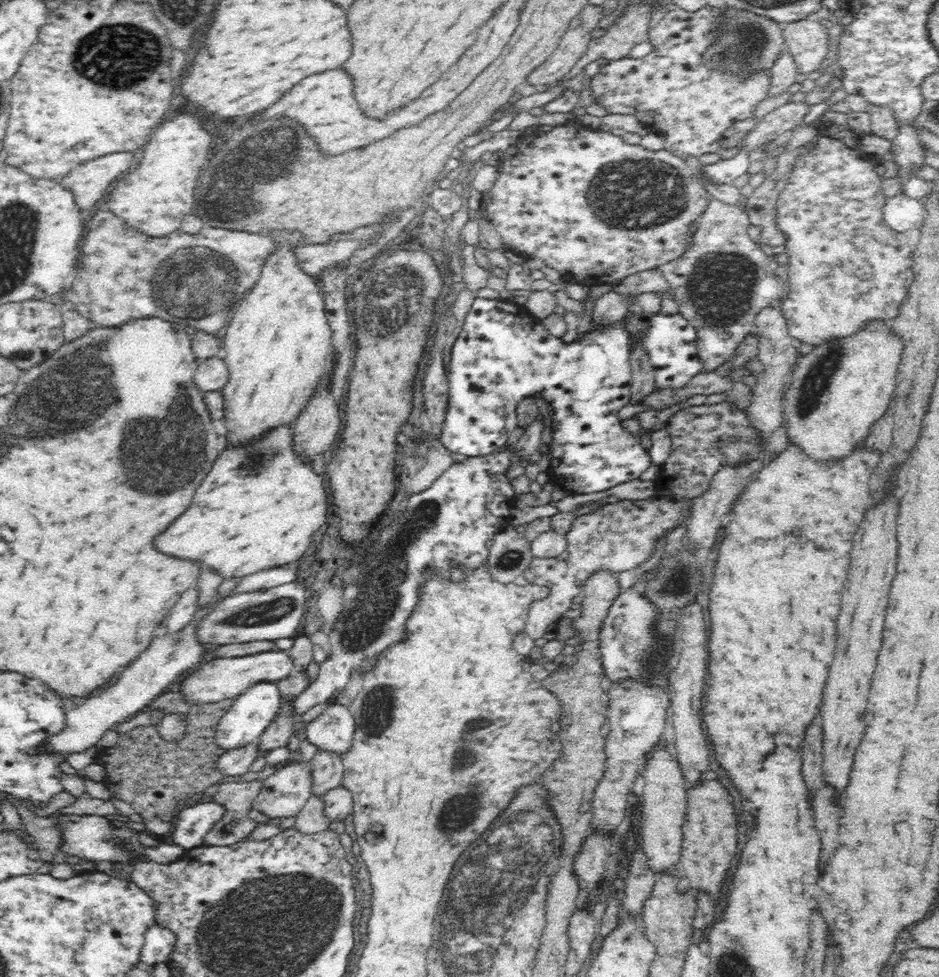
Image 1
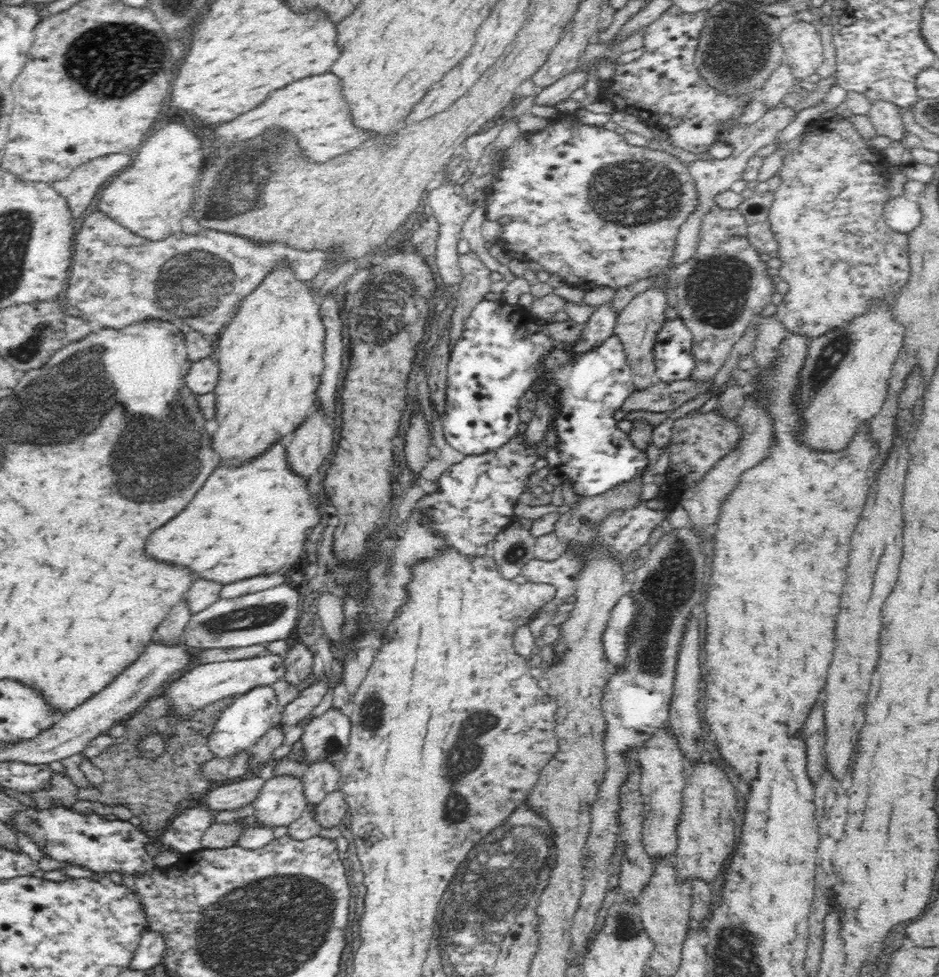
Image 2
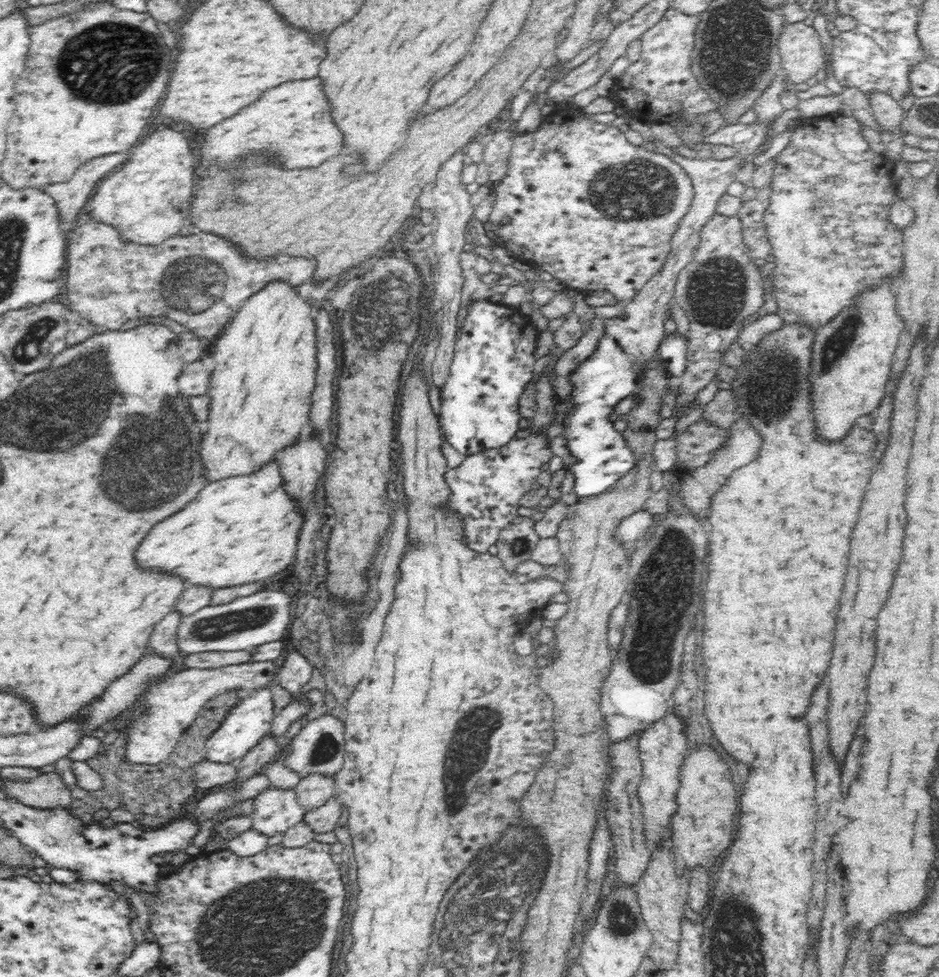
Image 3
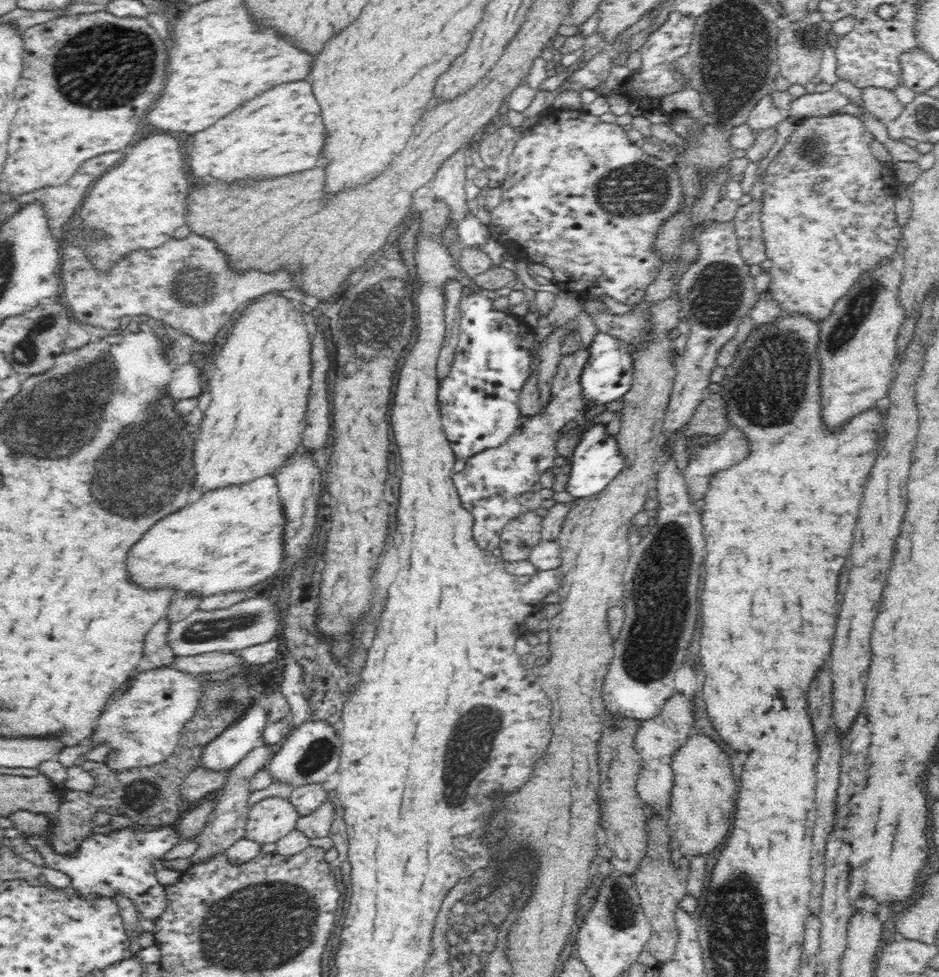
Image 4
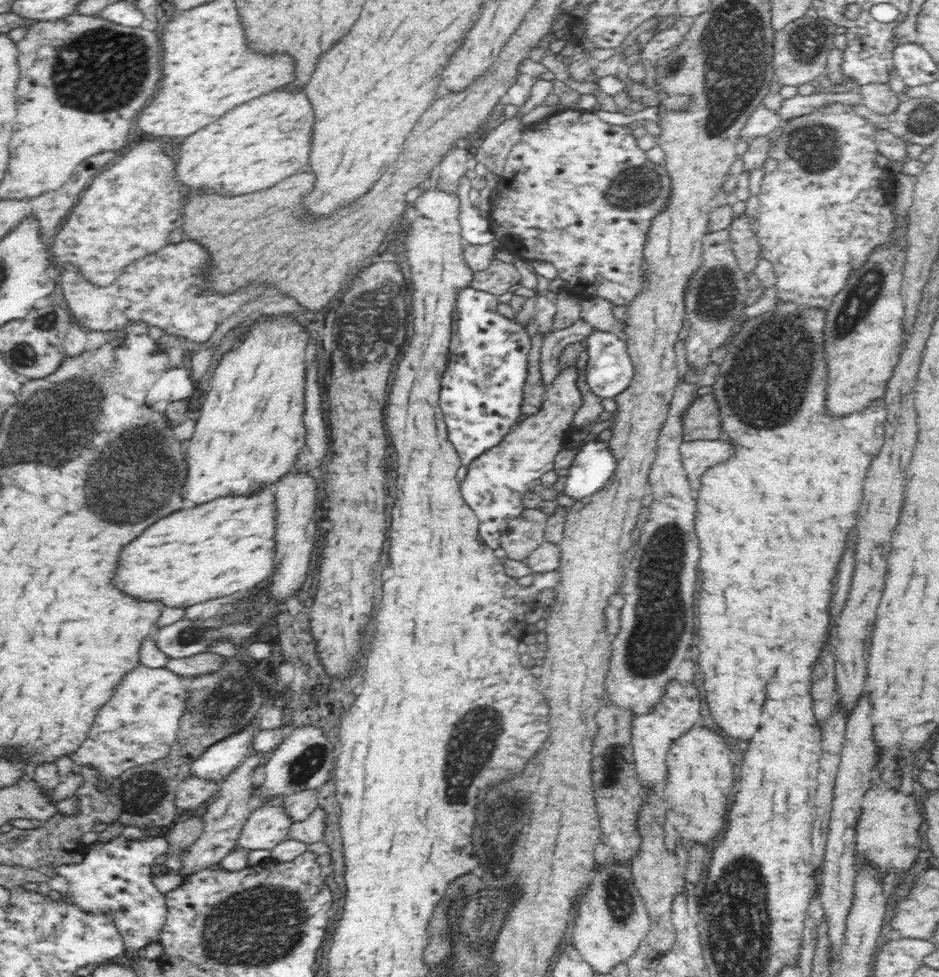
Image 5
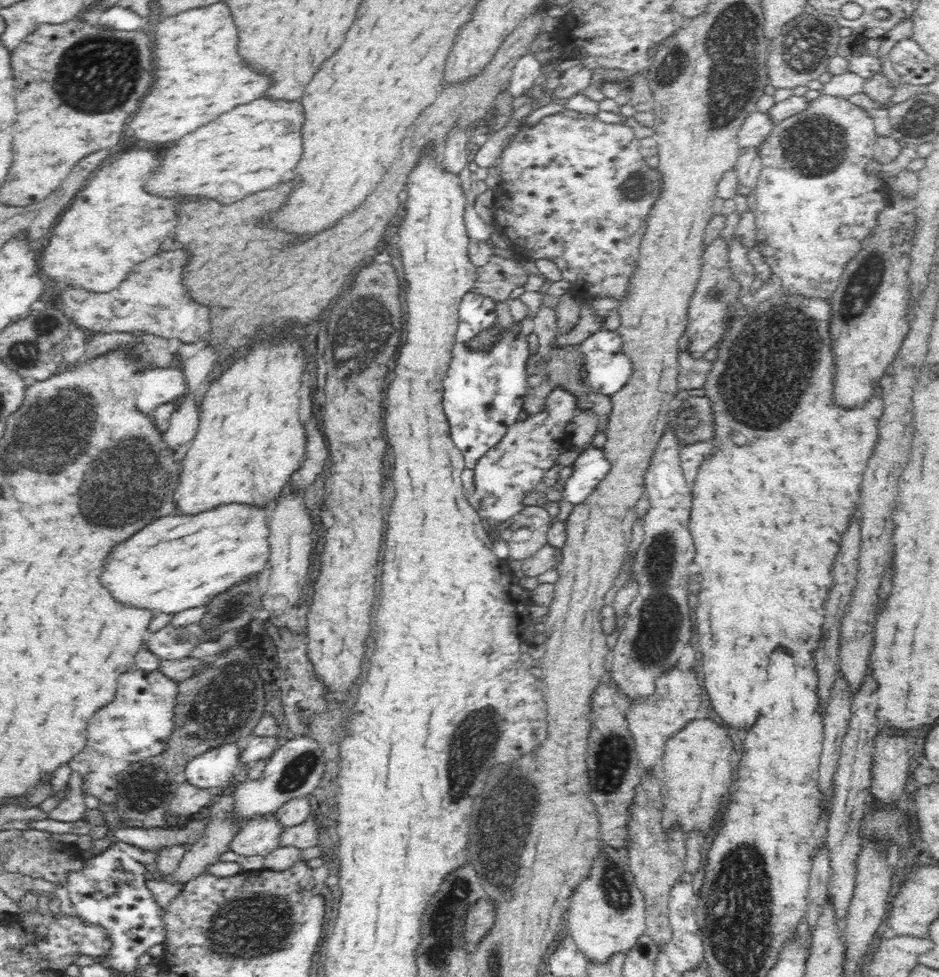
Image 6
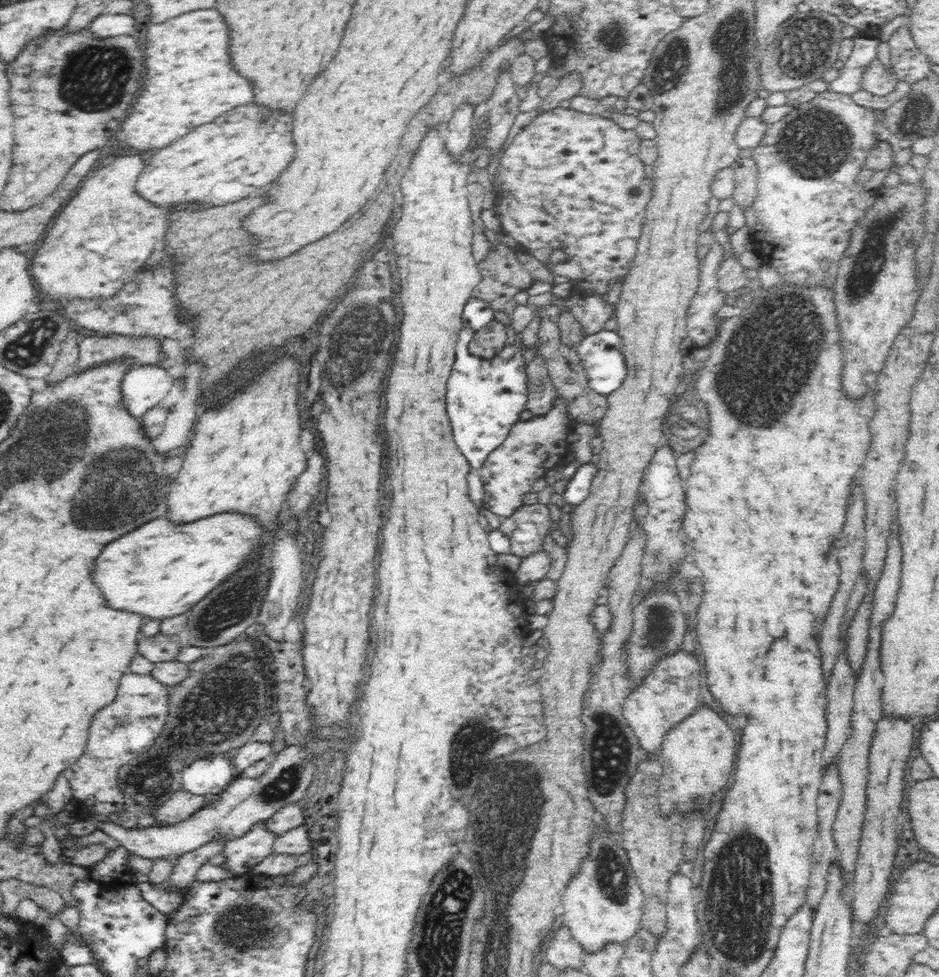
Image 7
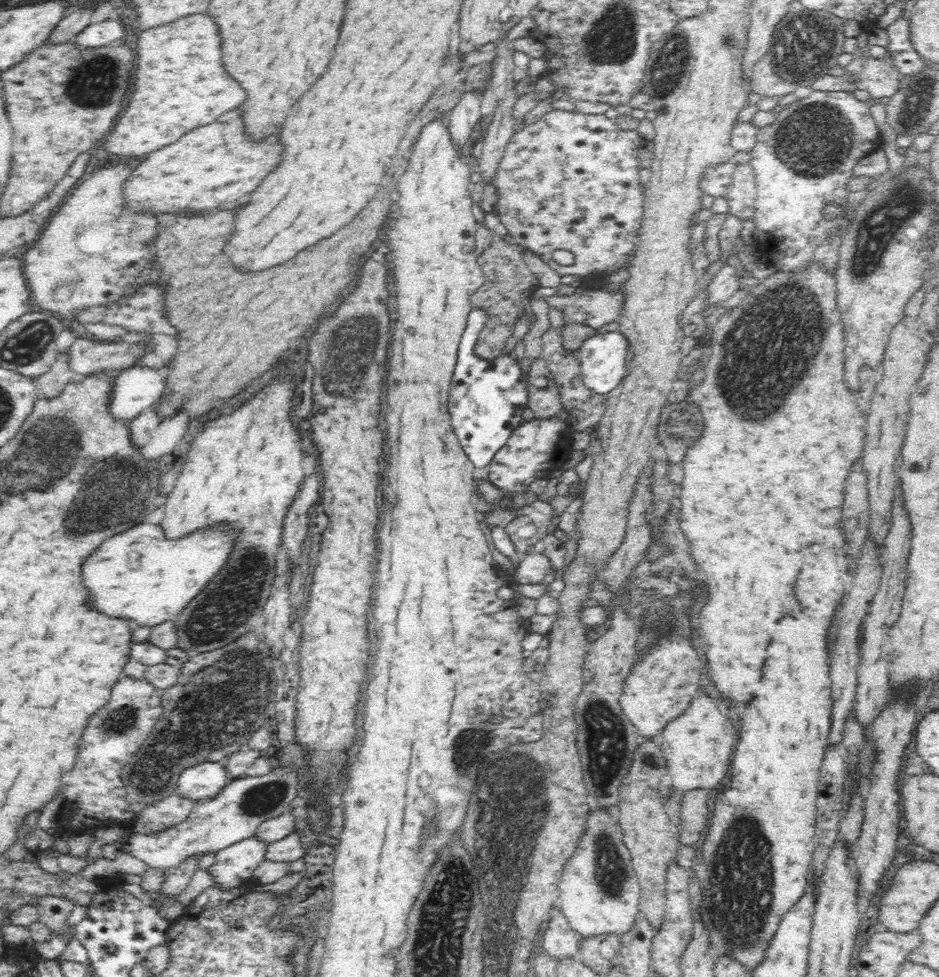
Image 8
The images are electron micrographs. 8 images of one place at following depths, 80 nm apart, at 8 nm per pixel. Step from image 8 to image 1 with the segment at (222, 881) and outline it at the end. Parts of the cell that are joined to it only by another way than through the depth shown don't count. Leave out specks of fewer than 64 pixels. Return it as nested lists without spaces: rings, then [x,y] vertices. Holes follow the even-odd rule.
[[[288,763],[276,769],[262,783],[260,794],[253,802],[254,809],[270,819],[297,816],[312,796],[311,764]]]

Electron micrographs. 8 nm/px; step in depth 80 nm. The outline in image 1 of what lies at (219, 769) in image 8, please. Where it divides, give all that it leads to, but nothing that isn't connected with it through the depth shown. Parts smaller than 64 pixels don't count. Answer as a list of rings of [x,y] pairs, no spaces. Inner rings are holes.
[[[256,682],[238,698],[233,699],[232,706],[222,715],[213,734],[216,745],[228,751],[256,742],[279,714],[282,703],[281,694],[275,682]]]

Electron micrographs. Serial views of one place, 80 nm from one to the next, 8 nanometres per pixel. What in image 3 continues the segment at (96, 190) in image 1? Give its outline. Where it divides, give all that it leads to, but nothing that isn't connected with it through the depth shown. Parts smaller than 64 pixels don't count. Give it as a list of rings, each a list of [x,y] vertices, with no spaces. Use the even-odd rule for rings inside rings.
[[[129,151],[124,154],[107,154],[106,156],[90,159],[80,165],[70,177],[70,182],[44,185],[41,189],[54,199],[62,230],[74,230],[76,228],[76,216],[82,216],[80,210],[94,194],[96,184],[108,174],[116,170],[130,158]]]

